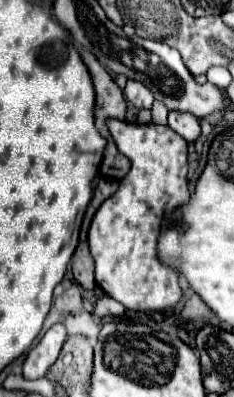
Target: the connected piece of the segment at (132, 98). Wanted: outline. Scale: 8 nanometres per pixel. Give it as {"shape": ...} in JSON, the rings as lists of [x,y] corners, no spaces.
{"shape":[[[128,80],[126,88],[124,88],[124,96],[126,96],[126,100],[136,110],[150,110],[152,108],[152,102],[154,102],[152,92],[144,84],[140,84],[136,80]]]}

